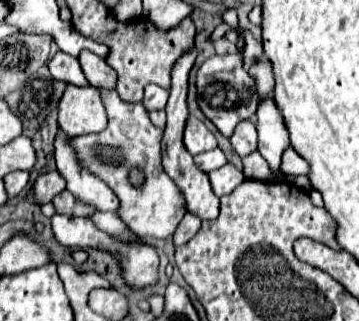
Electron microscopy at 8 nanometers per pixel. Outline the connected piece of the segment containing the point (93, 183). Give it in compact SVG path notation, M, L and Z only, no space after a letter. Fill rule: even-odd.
M59 131L55 137L57 169L69 181L67 189L81 201L95 205L99 211L117 211L119 203L117 203L115 193L97 175L93 175L89 169L81 167L69 141L71 141L71 137L65 135L63 131Z

